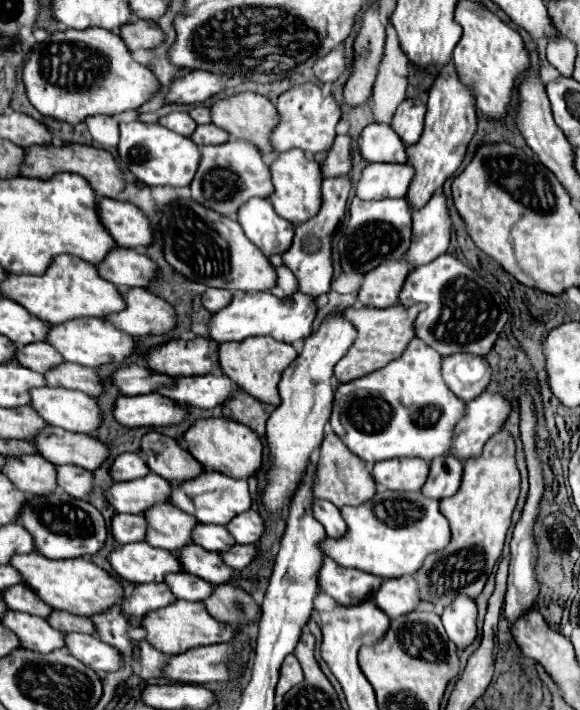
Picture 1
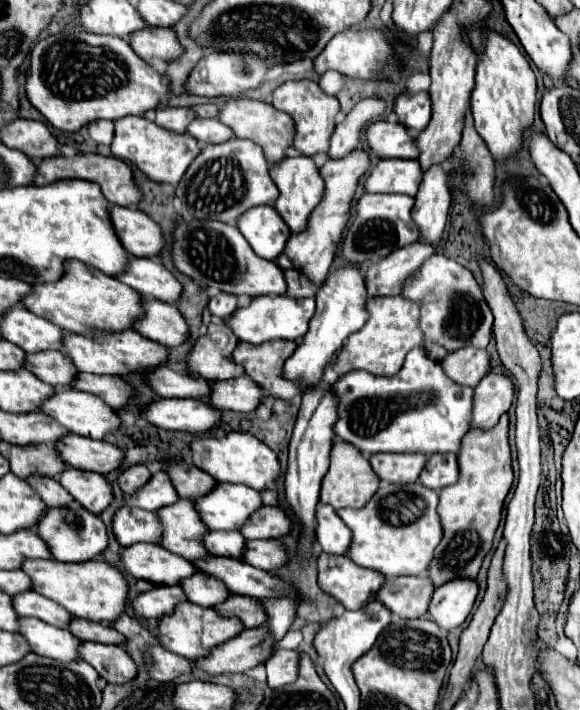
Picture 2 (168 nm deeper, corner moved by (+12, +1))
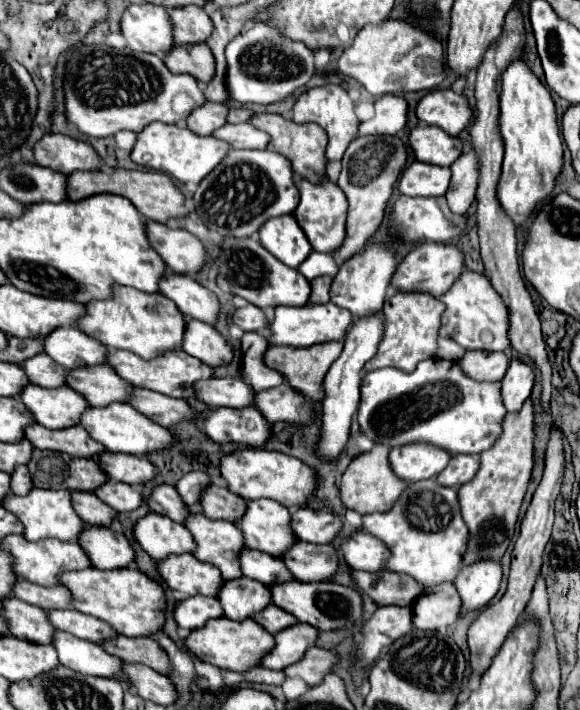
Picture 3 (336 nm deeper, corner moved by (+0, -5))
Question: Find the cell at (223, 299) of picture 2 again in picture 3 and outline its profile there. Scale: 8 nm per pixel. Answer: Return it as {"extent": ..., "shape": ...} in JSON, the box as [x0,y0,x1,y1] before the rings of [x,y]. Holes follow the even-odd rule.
{"extent":[234,304,268,332],"shape":[[[248,304],[244,308],[238,308],[234,312],[234,324],[238,324],[244,332],[262,332],[268,328],[268,318],[264,314],[264,310]]]}

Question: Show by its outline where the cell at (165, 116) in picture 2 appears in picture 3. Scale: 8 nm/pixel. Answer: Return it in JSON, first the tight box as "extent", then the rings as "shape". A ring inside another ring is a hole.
{"extent":[186,102,228,136],"shape":[[[206,102],[204,106],[196,108],[186,124],[192,132],[200,134],[200,136],[208,136],[212,134],[216,128],[226,124],[226,116],[228,116],[228,104],[216,104],[216,102]]]}

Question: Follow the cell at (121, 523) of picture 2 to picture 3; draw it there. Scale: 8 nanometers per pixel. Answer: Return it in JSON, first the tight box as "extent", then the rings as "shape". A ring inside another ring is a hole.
{"extent":[134,512,196,560],"shape":[[[154,512],[136,522],[134,536],[154,560],[164,560],[172,554],[194,552],[196,548],[196,542],[184,524]]]}

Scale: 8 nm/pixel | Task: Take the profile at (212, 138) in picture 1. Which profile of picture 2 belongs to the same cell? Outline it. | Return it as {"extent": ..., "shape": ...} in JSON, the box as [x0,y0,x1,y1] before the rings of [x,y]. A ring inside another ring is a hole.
{"extent":[188,118,234,146],"shape":[[[202,118],[192,120],[190,126],[188,126],[188,134],[192,134],[202,146],[204,144],[226,142],[226,140],[230,140],[234,136],[232,130],[228,130],[228,126],[224,126],[216,118],[212,118],[212,120],[202,120]]]}

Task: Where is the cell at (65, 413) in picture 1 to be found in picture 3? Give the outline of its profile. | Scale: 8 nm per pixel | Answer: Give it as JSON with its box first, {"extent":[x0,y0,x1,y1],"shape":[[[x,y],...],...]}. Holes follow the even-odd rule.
{"extent":[82,402,176,456],"shape":[[[114,402],[110,406],[106,406],[106,408],[88,408],[84,412],[82,426],[92,436],[96,436],[96,440],[100,444],[104,444],[110,452],[124,452],[124,454],[134,454],[134,456],[146,456],[146,454],[156,452],[156,450],[172,448],[174,442],[176,442],[174,434],[168,428],[152,422],[142,412],[138,412],[130,404],[122,404],[122,402]]]}

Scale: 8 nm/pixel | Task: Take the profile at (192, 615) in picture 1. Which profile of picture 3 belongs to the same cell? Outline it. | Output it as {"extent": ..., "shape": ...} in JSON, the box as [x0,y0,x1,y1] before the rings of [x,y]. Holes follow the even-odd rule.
{"extent":[186,618,274,672],"shape":[[[216,618],[216,620],[210,620],[204,628],[190,632],[190,636],[186,638],[186,646],[202,662],[214,664],[222,670],[248,672],[248,670],[260,666],[262,656],[268,654],[268,650],[274,648],[274,636],[268,634],[254,620],[236,622],[236,620],[230,620],[230,618]]]}

